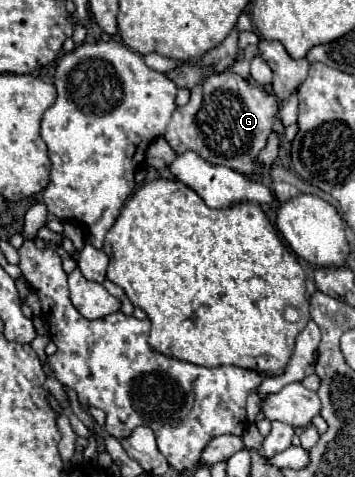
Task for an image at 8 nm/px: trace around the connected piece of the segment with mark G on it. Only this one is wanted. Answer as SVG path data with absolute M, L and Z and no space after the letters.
M222 72L198 84L188 104L174 110L164 138L176 154L192 150L210 164L228 166L242 174L256 174L260 166L254 164L254 158L266 146L276 112L278 102L274 96L262 92L234 72Z

